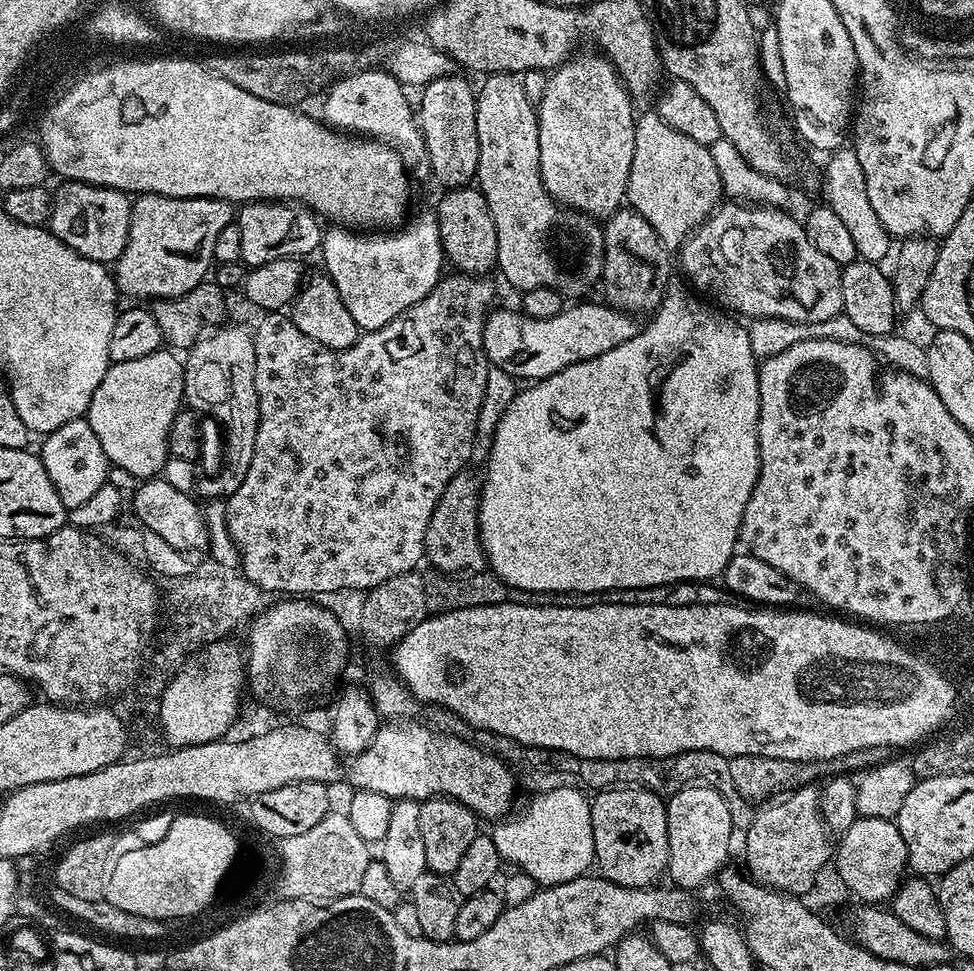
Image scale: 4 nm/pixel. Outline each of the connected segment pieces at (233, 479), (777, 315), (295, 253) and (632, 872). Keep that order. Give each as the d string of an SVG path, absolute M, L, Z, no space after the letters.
M221 323L199 336L182 360L187 407L205 408L224 427L224 465L217 476L210 477L204 484L206 495L221 498L232 496L234 490L242 486L242 478L246 478L246 470L250 470L250 458L254 458L254 438L260 421L252 332L240 324L228 323Z
M747 202L721 203L684 241L678 255L687 283L701 297L737 317L748 316L752 320L768 317L771 320L810 324L824 322L843 313L841 265L836 264L834 258L821 254L814 242L806 238L803 223L795 220L783 207L753 206Z
M253 200L239 209L234 223L238 226L238 234L242 234L240 260L249 269L262 266L266 262L305 258L304 256L310 255L315 248L317 251L322 244L321 221L316 213L295 202Z
M606 788L597 791L595 796L591 810L594 864L599 875L618 886L653 887L668 867L668 809L665 801L645 788Z

